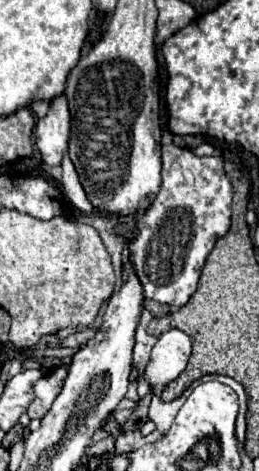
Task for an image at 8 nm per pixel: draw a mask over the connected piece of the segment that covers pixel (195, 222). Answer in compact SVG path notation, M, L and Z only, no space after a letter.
M162 134L162 184L150 208L138 220L138 234L128 242L130 262L142 284L144 296L162 304L184 306L198 286L202 266L218 238L230 228L232 184L224 174L222 158L194 156L172 144L172 134Z

